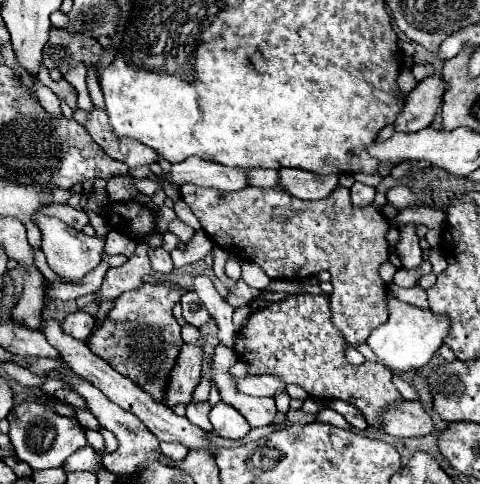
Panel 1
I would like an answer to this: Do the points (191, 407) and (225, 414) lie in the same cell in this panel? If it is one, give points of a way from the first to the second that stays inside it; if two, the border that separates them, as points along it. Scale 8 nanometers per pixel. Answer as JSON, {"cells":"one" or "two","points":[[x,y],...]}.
{"cells":"two","points":[[211,407],[209,419],[212,423],[213,431]]}

